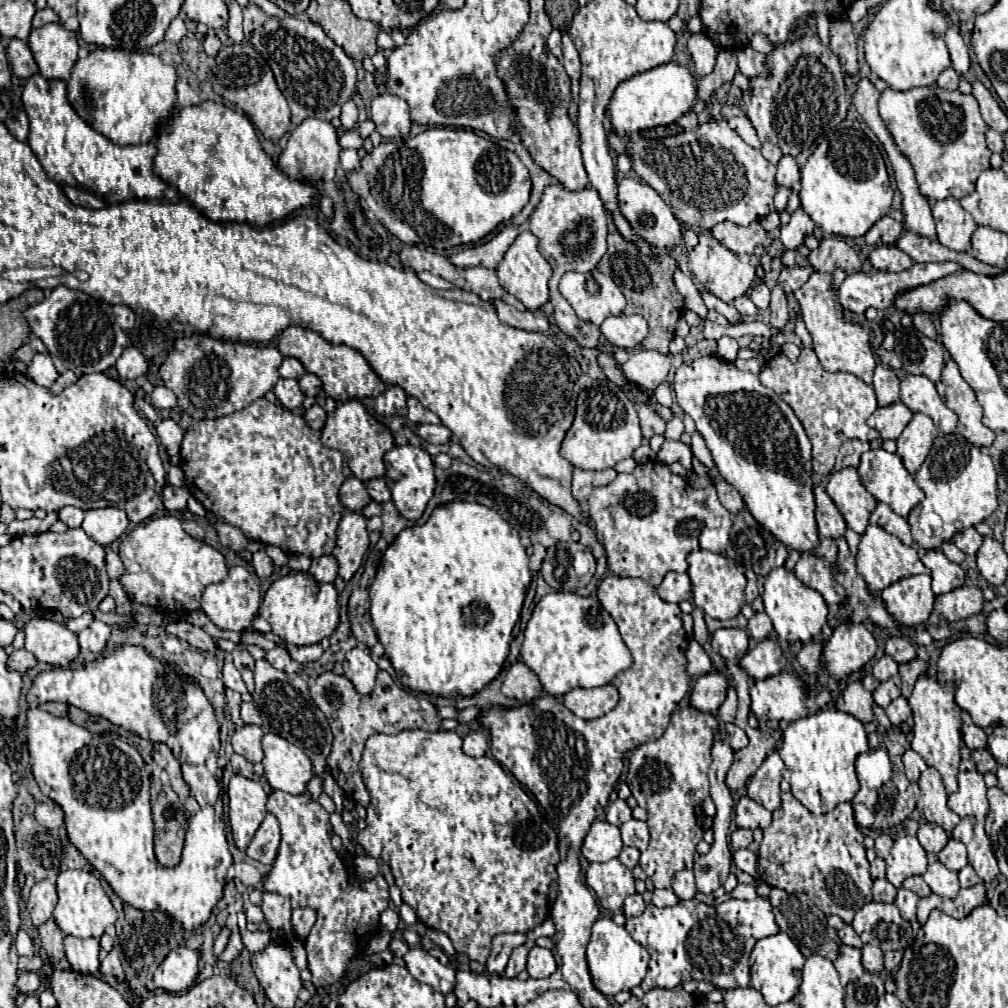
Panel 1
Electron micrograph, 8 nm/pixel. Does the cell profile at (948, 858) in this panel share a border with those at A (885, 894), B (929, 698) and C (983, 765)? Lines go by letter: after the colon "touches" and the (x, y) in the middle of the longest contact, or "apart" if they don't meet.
A: apart
B: apart
C: apart

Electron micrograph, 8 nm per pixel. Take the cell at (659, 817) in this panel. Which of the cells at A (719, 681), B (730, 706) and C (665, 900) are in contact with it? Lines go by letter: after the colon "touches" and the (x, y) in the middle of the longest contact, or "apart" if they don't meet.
A: touches (703, 710)
B: touches (718, 719)
C: touches (663, 888)

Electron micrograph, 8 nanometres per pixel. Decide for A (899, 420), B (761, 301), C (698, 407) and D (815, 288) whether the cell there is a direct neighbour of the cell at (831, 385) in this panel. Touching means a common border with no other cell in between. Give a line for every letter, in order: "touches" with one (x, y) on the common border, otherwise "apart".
A: touches (871, 426)
B: apart
C: touches (796, 418)
D: touches (838, 370)

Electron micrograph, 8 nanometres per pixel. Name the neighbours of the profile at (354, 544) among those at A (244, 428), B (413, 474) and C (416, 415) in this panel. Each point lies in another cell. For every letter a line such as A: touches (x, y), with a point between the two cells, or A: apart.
A: touches (336, 531)
B: apart
C: apart

